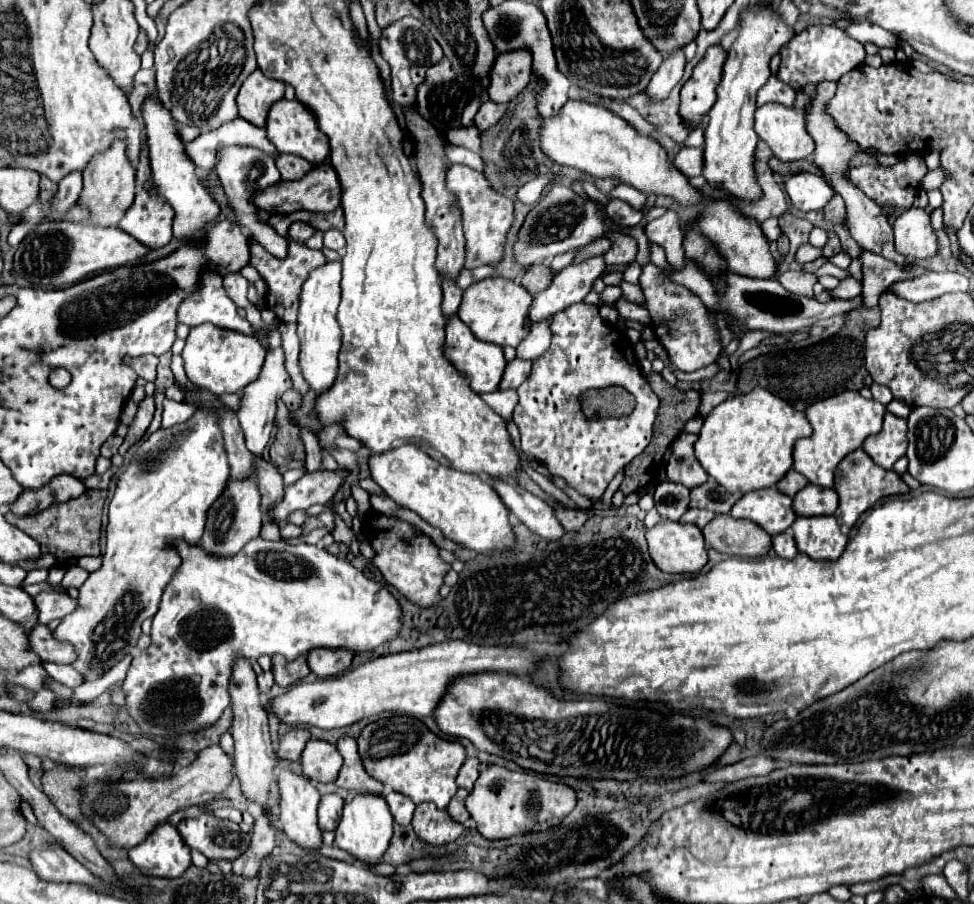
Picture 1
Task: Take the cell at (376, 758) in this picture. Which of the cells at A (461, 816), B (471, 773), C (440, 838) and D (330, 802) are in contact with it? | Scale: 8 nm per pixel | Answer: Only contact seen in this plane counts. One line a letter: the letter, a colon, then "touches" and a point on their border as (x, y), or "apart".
A: touches (451, 798)
B: touches (458, 771)
C: touches (431, 802)
D: apart

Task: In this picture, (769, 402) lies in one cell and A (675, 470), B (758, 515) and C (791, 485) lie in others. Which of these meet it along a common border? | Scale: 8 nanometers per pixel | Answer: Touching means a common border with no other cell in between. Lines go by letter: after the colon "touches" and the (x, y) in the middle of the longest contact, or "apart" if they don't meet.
A: touches (698, 459)
B: touches (759, 489)
C: touches (783, 476)

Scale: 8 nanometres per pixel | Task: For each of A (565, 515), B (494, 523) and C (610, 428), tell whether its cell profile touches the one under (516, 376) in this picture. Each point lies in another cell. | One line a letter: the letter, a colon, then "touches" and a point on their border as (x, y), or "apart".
A: apart
B: apart
C: touches (528, 375)

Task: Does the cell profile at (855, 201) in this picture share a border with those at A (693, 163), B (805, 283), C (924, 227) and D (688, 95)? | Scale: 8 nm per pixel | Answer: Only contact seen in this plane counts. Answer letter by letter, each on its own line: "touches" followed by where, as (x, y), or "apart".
A: apart
B: apart
C: touches (894, 245)
D: apart

